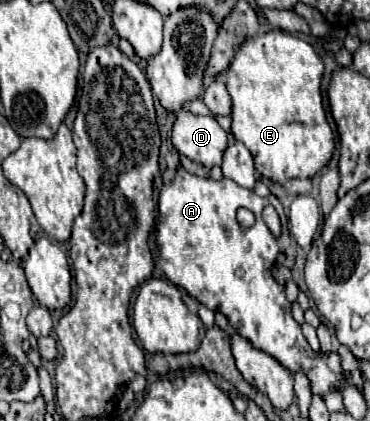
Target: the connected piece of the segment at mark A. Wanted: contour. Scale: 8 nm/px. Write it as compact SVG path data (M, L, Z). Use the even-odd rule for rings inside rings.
M179 165L173 181L163 185L159 193L155 243L161 251L161 269L169 281L187 289L187 293L205 307L225 313L229 323L245 339L257 349L275 355L291 373L299 367L305 369L313 393L325 395L329 389L341 387L343 379L339 379L339 375L343 375L343 369L339 355L313 355L299 323L291 315L285 287L271 275L277 255L291 243L287 217L277 197L261 199L231 179L213 181L211 177L197 177ZM265 205L273 205L281 217L283 231L279 239L275 239L263 223L261 211ZM239 207L255 211L257 221L253 227L245 229L237 223L235 213Z

